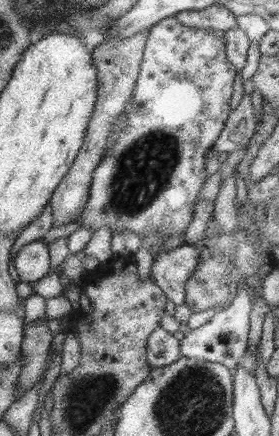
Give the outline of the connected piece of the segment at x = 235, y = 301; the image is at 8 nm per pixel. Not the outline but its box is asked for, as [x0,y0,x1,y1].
[179,282,251,370]

